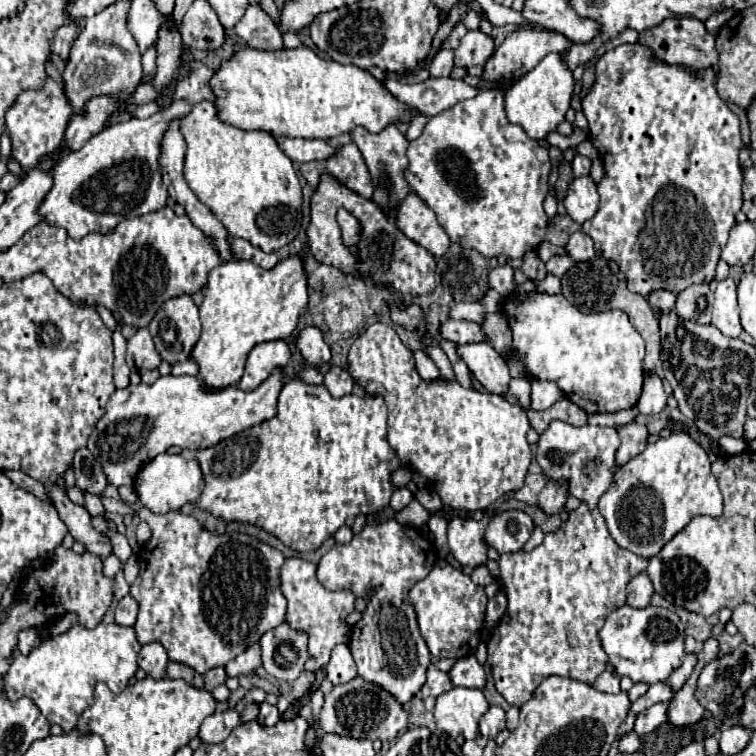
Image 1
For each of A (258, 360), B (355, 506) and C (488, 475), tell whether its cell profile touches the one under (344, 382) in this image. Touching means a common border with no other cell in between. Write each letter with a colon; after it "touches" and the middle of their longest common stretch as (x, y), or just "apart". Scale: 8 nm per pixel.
A: apart
B: touches (332, 395)
C: touches (350, 375)

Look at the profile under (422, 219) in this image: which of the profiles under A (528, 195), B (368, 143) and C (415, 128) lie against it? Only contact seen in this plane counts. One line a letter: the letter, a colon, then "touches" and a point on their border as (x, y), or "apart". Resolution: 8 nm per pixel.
A: touches (435, 214)
B: touches (399, 205)
C: apart

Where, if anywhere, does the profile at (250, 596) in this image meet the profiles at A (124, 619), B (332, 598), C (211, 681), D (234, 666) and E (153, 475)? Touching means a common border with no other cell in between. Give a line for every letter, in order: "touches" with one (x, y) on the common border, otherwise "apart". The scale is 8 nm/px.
A: touches (137, 607)
B: touches (282, 590)
C: touches (212, 668)
D: touches (240, 653)
E: touches (157, 513)

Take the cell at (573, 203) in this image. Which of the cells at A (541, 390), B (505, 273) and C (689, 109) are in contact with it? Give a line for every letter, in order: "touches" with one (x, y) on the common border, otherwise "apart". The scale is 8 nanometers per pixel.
A: apart
B: apart
C: touches (598, 205)

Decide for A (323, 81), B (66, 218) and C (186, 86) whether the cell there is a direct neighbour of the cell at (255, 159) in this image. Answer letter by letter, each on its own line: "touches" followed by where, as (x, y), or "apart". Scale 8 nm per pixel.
A: touches (240, 127)
B: touches (187, 113)
C: touches (202, 101)

